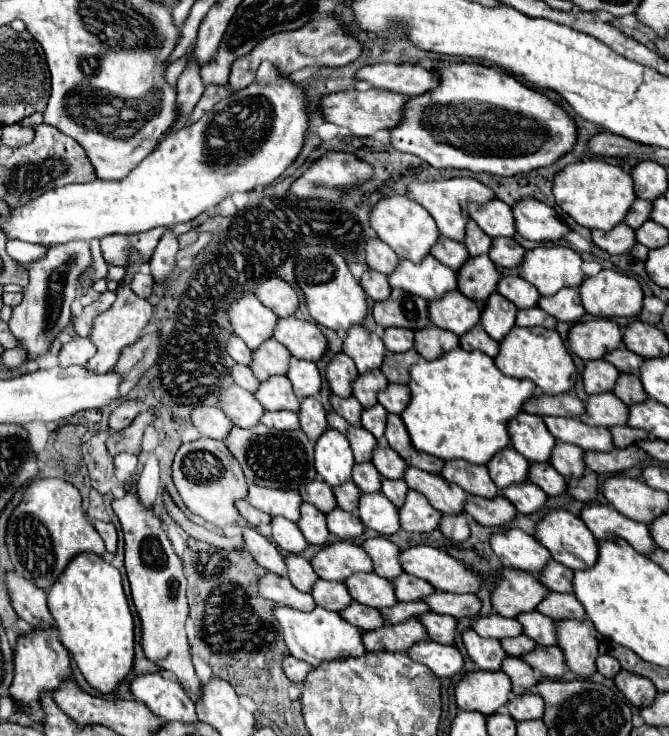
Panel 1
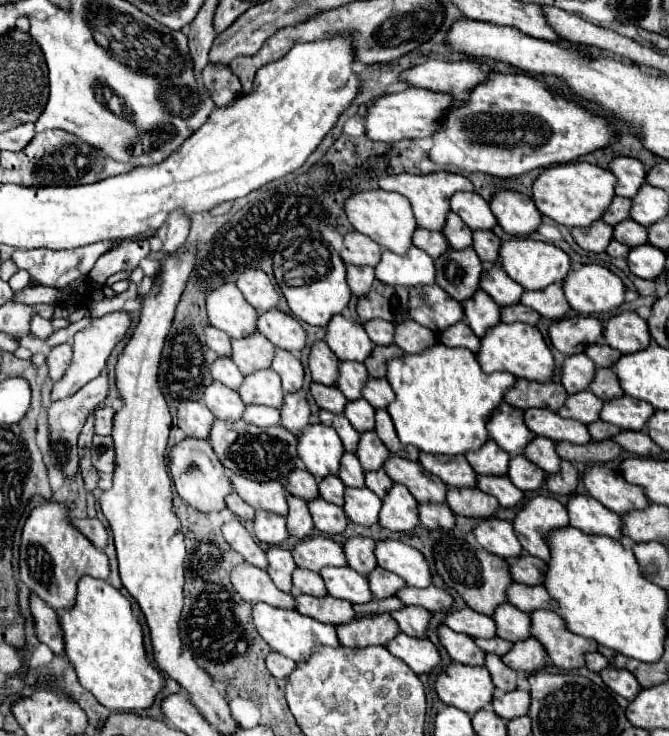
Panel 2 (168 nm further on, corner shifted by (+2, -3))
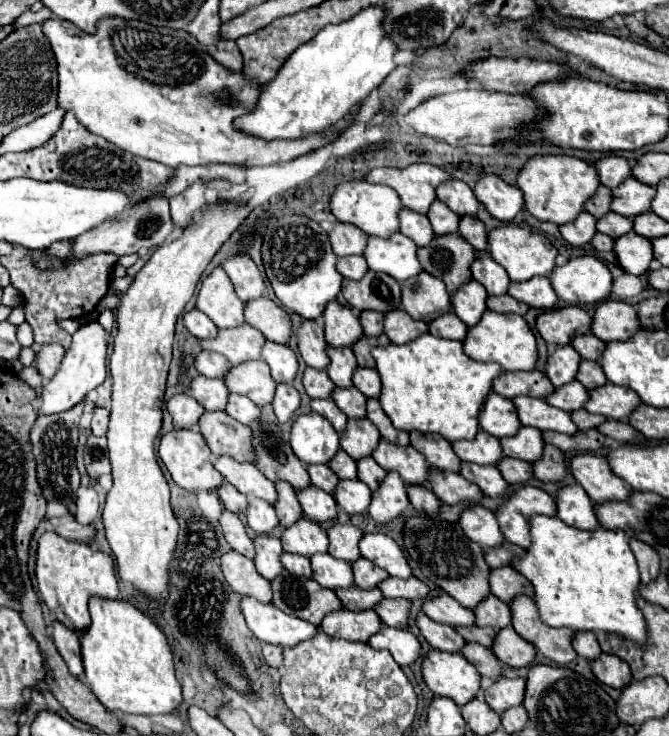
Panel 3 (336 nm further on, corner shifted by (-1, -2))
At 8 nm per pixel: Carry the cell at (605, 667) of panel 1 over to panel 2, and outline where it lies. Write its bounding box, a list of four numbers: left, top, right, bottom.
[586,651,608,673]

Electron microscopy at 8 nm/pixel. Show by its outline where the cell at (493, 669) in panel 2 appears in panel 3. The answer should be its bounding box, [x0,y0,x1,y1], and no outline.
[461,642,503,682]

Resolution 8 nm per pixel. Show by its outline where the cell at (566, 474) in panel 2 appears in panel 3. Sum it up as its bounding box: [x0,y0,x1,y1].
[533,446,567,482]

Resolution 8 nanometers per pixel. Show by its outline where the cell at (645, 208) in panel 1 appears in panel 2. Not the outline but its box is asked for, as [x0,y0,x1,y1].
[602,197,630,225]

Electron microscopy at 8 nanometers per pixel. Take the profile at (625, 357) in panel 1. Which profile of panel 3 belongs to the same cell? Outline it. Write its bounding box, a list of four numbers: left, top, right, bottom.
[571,334,605,362]

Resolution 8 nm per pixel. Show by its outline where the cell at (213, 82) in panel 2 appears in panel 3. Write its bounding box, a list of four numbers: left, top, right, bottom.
[207,40,243,72]

